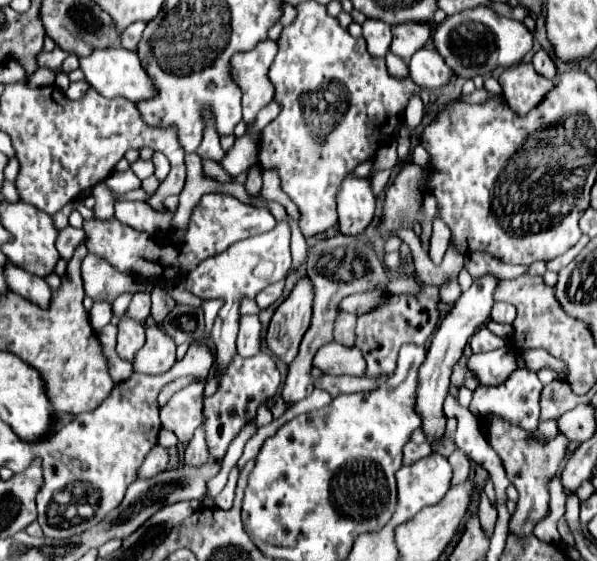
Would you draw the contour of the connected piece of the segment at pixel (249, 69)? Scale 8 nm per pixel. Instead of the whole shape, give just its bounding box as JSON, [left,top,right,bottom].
[231,39,277,143]

